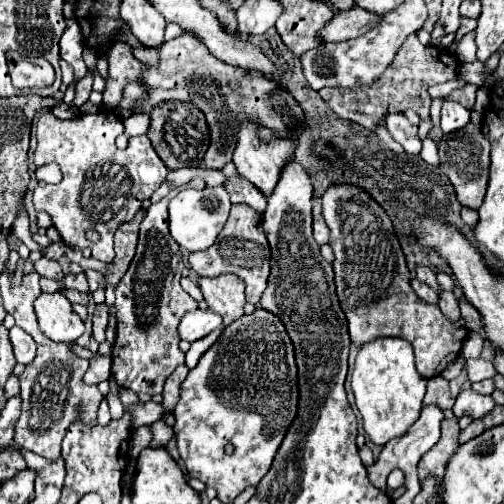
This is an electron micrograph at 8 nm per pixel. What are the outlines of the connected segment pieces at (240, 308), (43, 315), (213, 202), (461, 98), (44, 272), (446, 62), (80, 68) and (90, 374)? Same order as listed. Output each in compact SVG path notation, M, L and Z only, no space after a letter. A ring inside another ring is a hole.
M222 274L216 278L200 278L200 290L208 308L224 318L224 324L244 316L244 282L234 274Z
M42 292L34 302L40 330L54 342L72 342L84 334L84 322L64 294Z
M206 186L204 190L182 190L178 196L170 200L170 206L168 206L172 238L188 252L210 248L228 220L230 206L232 202L224 186L216 186L216 188Z
M468 84L464 86L462 90L454 90L446 100L454 100L454 102L460 102L462 106L474 106L474 100L476 100L476 86L474 84Z
M40 258L34 268L36 268L36 272L38 272L40 276L46 276L46 278L56 280L56 282L60 282L60 284L64 282L64 272L62 272L62 268L60 268L60 264L58 264L56 260Z
M410 34L406 38L406 42L402 44L402 48L398 50L394 62L388 66L388 70L378 80L380 84L376 84L374 88L362 90L362 112L358 112L358 108L356 108L356 98L352 98L352 106L342 106L344 102L350 104L350 100L344 100L342 94L322 96L322 98L332 108L332 112L336 112L340 118L348 118L372 132L378 128L378 122L384 120L384 116L394 114L394 112L418 110L420 120L430 120L432 96L428 94L428 88L434 84L446 82L446 80L456 80L458 66L460 66L460 60L454 58L454 54L448 54L448 50L444 50L444 48L424 46L424 44L420 44L416 34Z
M70 18L70 20L66 20L66 30L60 38L60 58L68 64L72 64L76 80L80 80L88 70L82 60L82 52L84 52L84 38L82 38L80 26L74 18Z
M94 356L90 360L88 372L84 374L84 382L86 384L100 384L100 382L108 380L108 376L110 376L110 364L112 364L110 356Z

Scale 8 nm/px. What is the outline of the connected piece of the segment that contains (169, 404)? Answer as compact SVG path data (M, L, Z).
M180 364L180 366L172 372L172 376L166 380L166 384L164 384L164 400L162 400L162 406L164 406L168 412L172 412L174 406L178 404L180 388L182 388L182 382L184 382L186 376L188 376L188 366L186 366L186 364Z

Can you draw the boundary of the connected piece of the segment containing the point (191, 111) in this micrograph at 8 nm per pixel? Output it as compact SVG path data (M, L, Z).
M160 102L150 112L148 138L166 166L176 170L202 164L202 156L210 146L210 128L206 124L206 116L202 116L202 110L194 108L194 102Z

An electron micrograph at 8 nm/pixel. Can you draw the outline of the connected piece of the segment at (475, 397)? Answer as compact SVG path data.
M466 388L458 394L456 404L454 404L452 410L454 410L456 418L460 418L464 414L470 414L472 418L482 418L492 408L494 408L494 398L492 396L484 396L484 394L478 394L478 392Z

